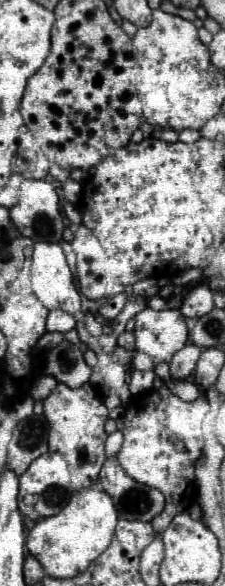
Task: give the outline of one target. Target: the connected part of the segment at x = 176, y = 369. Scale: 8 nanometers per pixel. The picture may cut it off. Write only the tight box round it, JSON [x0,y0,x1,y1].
[170,342,202,380]

